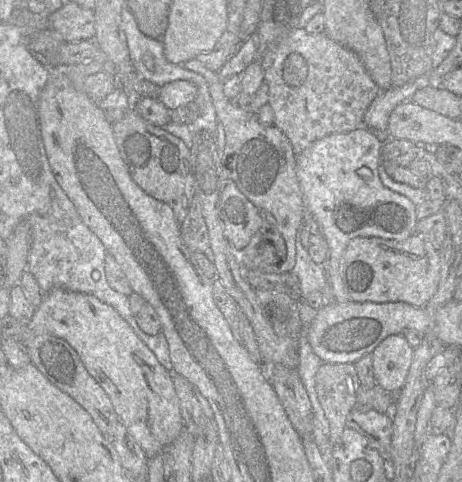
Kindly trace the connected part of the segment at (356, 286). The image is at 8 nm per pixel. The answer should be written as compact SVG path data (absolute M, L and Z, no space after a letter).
M415 233L405 240L356 237L349 242L343 254L340 275L354 302L405 302L423 307L438 288L439 252Z

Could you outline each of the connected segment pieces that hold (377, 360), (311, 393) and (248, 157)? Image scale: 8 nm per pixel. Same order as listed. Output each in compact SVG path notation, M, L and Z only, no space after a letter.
M402 335L386 337L372 352L376 384L391 393L403 388L412 364L414 348Z
M308 326L301 327L298 339L299 364L297 367L298 376L307 392L312 412L316 412L318 421L320 421L324 434L330 433L329 423L325 417L324 411L320 405L316 388L315 375L319 367L323 364L322 360L314 353L307 338Z
M191 59L183 67L204 77L215 107L219 123L225 132L225 148L221 155L223 181L232 180L238 189L259 210L263 221L275 225L286 245L286 256L279 265L267 264L260 254L263 240L261 231L256 232L249 244L239 252L245 270L260 270L267 273L291 272L296 263L296 234L304 219L303 194L296 173L296 154L287 136L275 125L263 125L257 114L240 108L223 93L223 83L218 74L206 68L197 59Z

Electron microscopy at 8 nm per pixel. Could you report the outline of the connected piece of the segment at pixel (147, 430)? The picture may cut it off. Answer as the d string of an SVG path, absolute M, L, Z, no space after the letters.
M55 288L44 294L27 324L31 334L49 334L65 340L77 353L87 372L102 387L129 434L139 444L148 459L171 444L184 428L179 400L172 382L172 370L167 371L153 352L139 339L131 326L111 306L95 296Z

